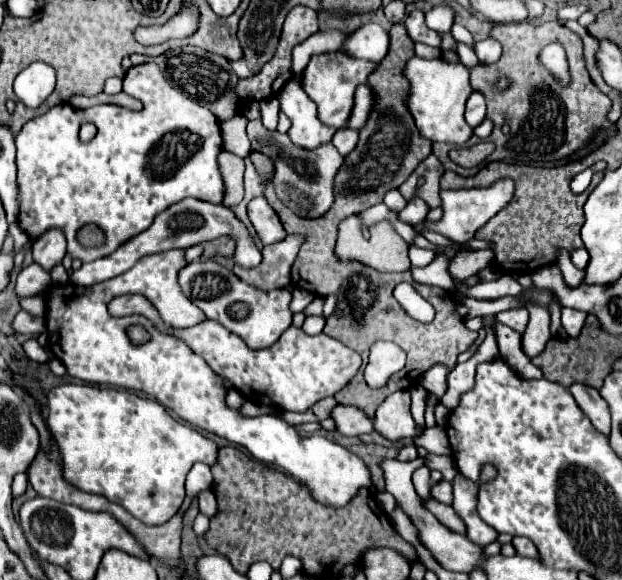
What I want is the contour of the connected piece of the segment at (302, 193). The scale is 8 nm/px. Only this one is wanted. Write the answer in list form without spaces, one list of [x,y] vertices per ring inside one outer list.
[[[248,120],[248,138],[254,146],[254,150],[266,154],[268,158],[274,158],[276,162],[276,174],[274,174],[274,188],[278,198],[298,216],[302,218],[320,218],[326,208],[334,202],[332,192],[332,180],[342,166],[344,158],[338,154],[338,150],[332,146],[332,142],[326,142],[314,150],[298,148],[288,134],[270,132],[262,126],[260,120]]]

